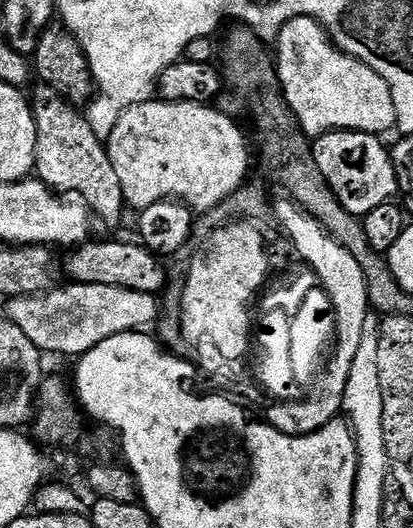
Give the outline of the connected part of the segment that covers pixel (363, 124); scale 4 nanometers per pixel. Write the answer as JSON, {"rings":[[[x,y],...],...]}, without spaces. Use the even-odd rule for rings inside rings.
{"rings":[[[299,16],[284,21],[274,44],[274,59],[286,102],[309,138],[328,132],[385,134],[396,128],[396,107],[386,78],[340,51],[317,20]]]}

